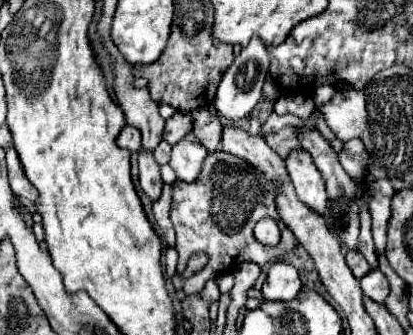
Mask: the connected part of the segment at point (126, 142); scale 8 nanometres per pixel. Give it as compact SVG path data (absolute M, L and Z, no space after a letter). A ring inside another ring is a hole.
M126 125L122 129L122 133L118 135L118 141L116 141L122 149L128 149L128 151L140 151L140 131L136 127L130 127Z

